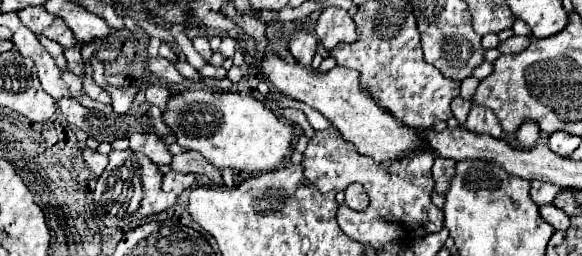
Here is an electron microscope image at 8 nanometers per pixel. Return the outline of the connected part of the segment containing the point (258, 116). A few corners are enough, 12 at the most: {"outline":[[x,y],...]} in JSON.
{"outline":[[188,89],[164,121],[214,167],[270,171],[294,127],[240,91]]}

